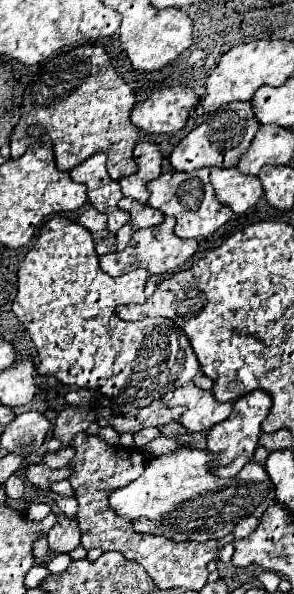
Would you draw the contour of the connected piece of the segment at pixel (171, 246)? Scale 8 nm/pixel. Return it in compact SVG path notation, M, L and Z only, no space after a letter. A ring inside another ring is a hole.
M165 217L165 221L157 227L147 227L147 229L135 231L129 245L125 247L125 251L115 251L115 253L99 257L101 269L111 277L119 277L119 275L131 273L139 267L147 269L151 275L161 275L161 273L181 267L197 251L197 241L195 239L179 239L173 233L173 227L175 227L175 219Z

